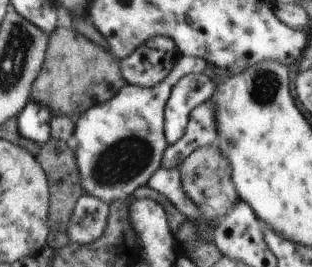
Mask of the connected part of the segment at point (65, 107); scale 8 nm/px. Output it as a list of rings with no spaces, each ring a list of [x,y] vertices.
[[[56,28],[48,38],[42,68],[32,82],[30,102],[46,106],[50,116],[68,116],[72,122],[76,122],[86,110],[108,102],[124,86],[126,80],[120,74],[120,64],[110,58],[108,50],[94,46],[78,32],[74,34],[68,28]]]

